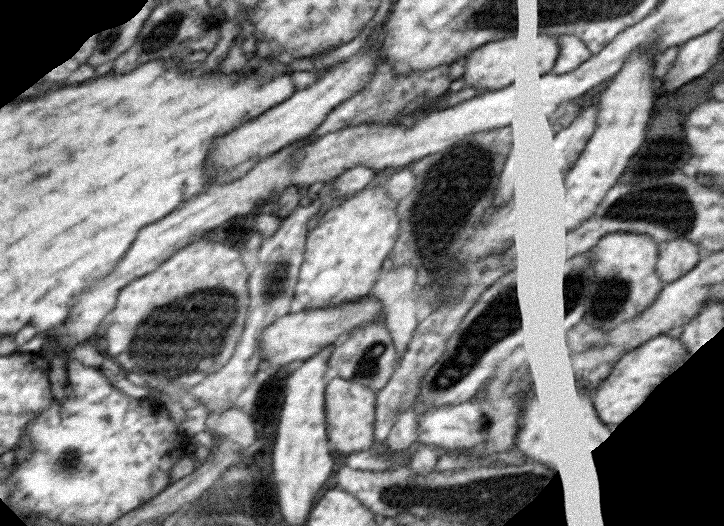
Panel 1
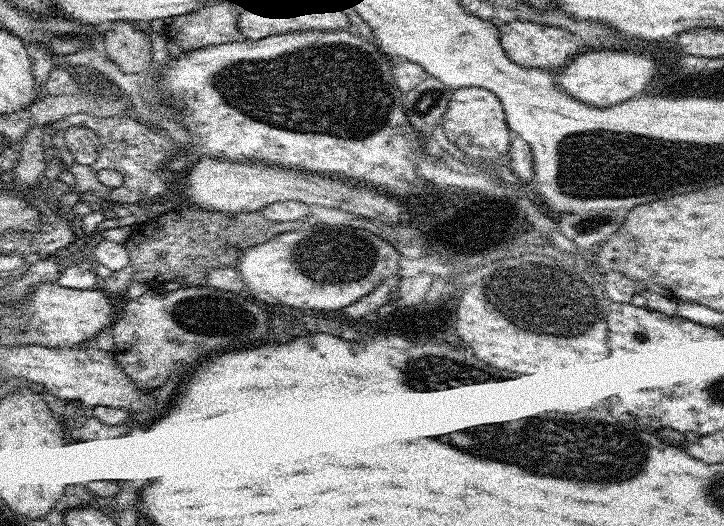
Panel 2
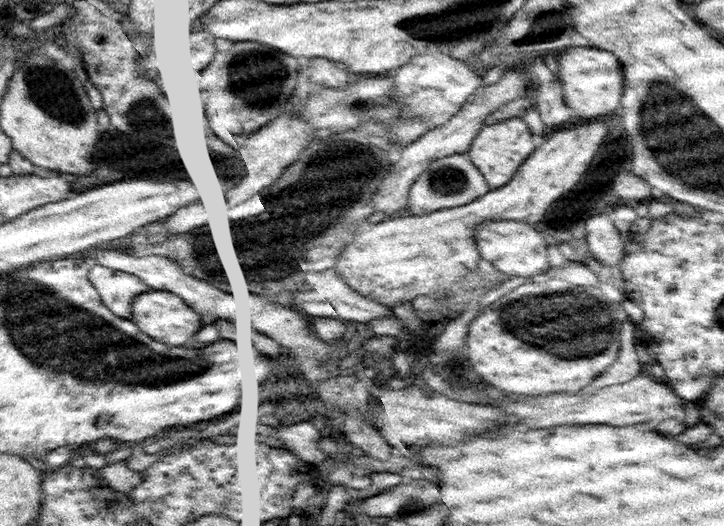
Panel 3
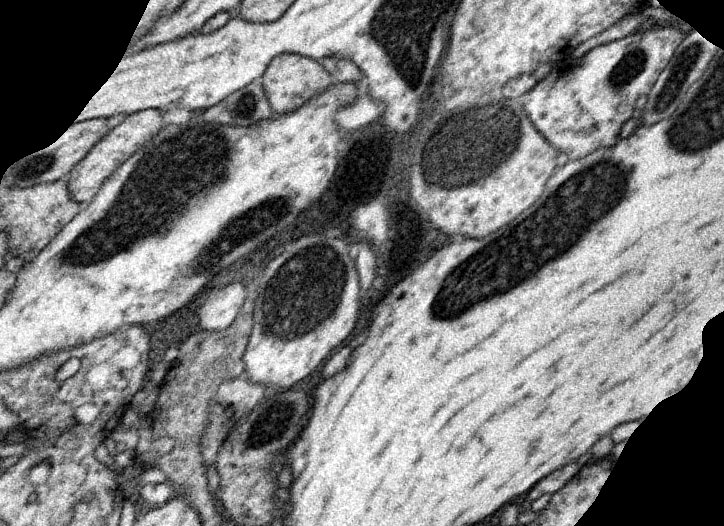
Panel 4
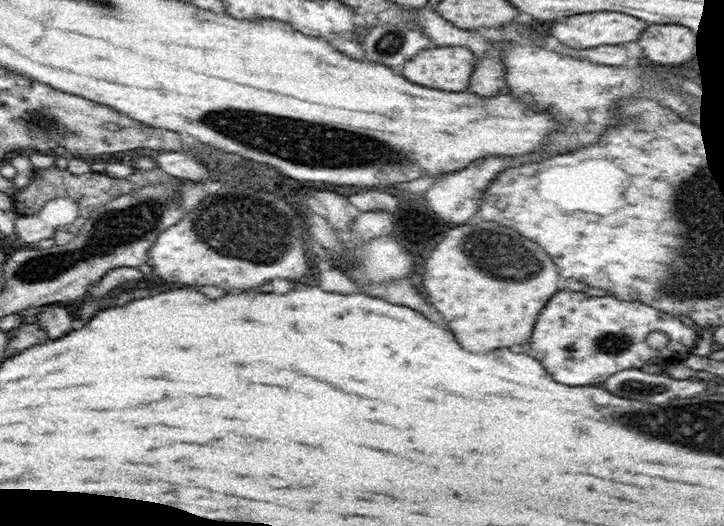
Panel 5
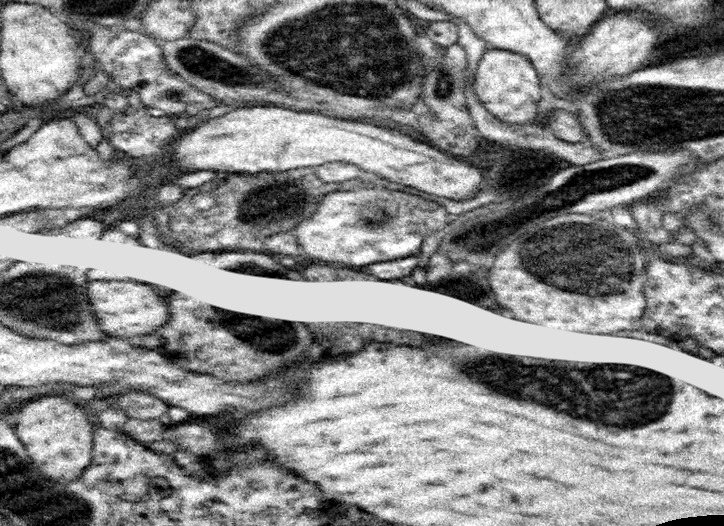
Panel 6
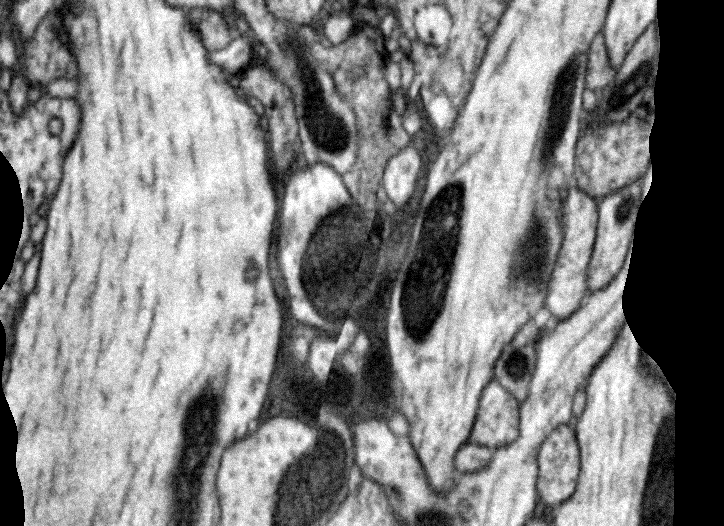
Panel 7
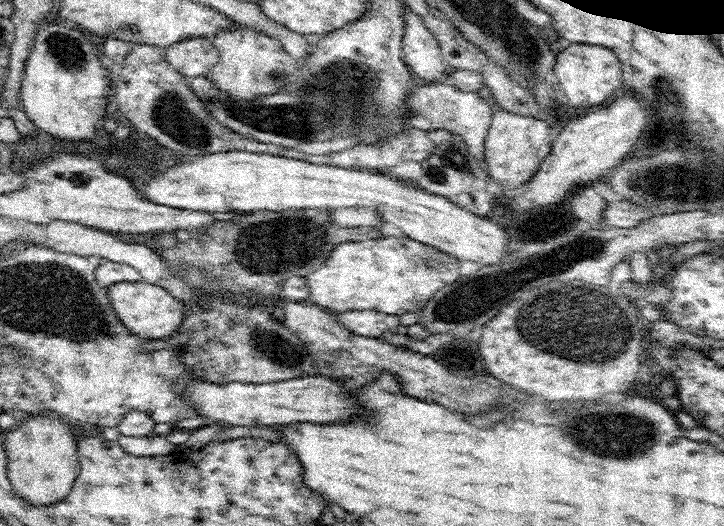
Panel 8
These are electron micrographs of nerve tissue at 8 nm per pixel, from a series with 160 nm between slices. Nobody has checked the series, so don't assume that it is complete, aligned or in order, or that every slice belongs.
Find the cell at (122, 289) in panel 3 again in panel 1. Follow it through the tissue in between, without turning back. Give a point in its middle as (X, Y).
(572, 52)

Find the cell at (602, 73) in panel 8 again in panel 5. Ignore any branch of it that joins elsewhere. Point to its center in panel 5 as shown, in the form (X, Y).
(472, 9)

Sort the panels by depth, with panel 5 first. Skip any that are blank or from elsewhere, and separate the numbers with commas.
5, 7, 4, 2, 6, 8, 1, 3

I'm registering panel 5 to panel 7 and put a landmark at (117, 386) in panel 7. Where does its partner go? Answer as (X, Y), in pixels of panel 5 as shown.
(382, 446)

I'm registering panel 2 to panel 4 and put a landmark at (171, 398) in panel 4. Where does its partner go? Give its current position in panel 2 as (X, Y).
(157, 229)

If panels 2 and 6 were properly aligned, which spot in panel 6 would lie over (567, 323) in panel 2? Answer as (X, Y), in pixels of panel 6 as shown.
(602, 277)

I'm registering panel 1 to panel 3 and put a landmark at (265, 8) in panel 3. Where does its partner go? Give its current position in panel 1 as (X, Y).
(644, 343)

